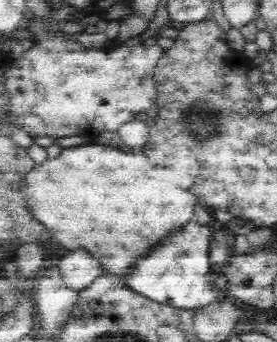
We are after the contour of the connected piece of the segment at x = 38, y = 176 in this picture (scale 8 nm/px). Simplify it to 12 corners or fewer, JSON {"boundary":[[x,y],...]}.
{"boundary":[[84,144],[25,174],[26,207],[115,275],[195,215],[144,153]]}

